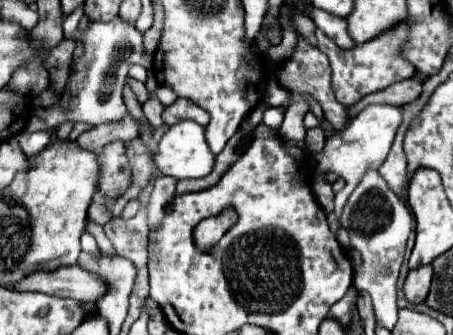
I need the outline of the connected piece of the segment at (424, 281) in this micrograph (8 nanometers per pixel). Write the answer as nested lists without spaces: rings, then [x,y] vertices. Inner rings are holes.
[[[430,264],[408,272],[408,278],[404,282],[404,294],[410,302],[418,304],[418,302],[426,300],[428,290],[430,290],[430,282],[432,282],[432,272],[434,270],[432,270]]]

